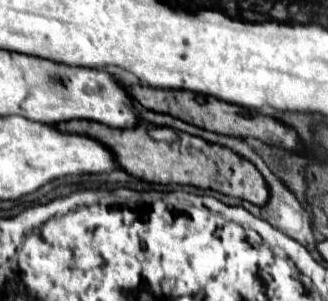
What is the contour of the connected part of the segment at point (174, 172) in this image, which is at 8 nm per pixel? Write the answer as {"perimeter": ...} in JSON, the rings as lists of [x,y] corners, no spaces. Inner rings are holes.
{"perimeter":[[[70,120],[58,124],[60,130],[66,132],[78,132],[78,134],[88,134],[102,144],[106,144],[118,158],[118,164],[122,170],[128,174],[142,178],[146,182],[156,182],[156,184],[186,184],[186,186],[196,186],[204,190],[216,190],[226,196],[242,198],[248,200],[256,206],[264,206],[270,198],[270,188],[260,170],[234,150],[220,146],[220,144],[210,144],[204,138],[190,136],[190,134],[180,134],[178,142],[158,142],[152,140],[148,134],[148,126],[136,126],[136,128],[110,128],[102,126],[100,122],[90,122],[90,120]]]}

